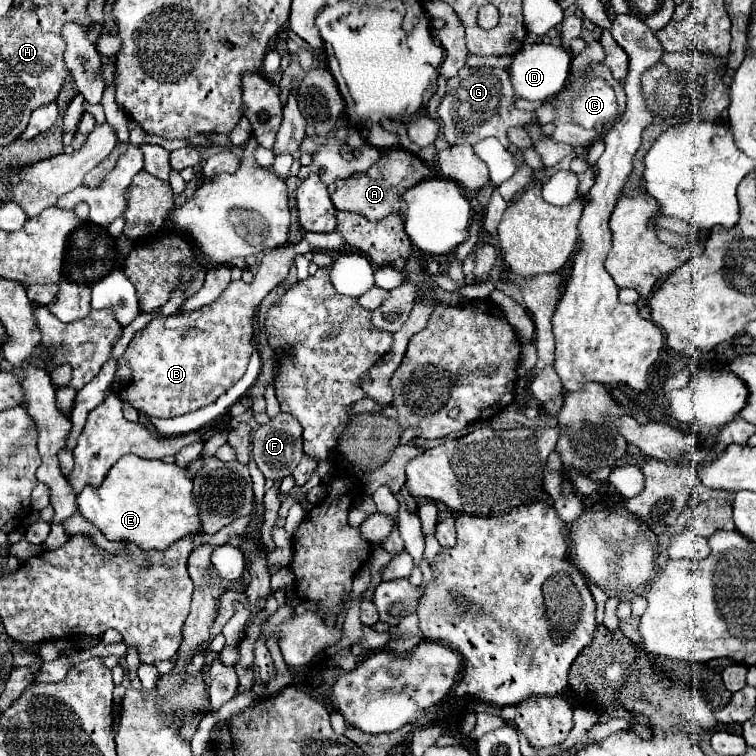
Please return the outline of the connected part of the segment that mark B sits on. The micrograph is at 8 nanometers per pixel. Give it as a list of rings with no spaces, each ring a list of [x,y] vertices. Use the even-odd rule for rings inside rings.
[[[337,231],[305,233],[295,247],[289,245],[267,251],[259,261],[253,283],[231,281],[217,301],[197,311],[183,311],[171,317],[153,313],[153,319],[137,331],[117,361],[117,365],[127,363],[131,367],[131,383],[119,391],[119,399],[149,417],[177,417],[217,401],[219,395],[245,375],[253,353],[255,311],[267,293],[287,279],[295,255],[305,255],[315,249],[339,251],[341,245],[345,243]]]

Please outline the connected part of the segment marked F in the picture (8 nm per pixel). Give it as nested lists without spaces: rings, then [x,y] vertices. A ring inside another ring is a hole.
[[[279,413],[253,433],[253,459],[265,479],[285,479],[303,457],[303,427],[289,415]]]

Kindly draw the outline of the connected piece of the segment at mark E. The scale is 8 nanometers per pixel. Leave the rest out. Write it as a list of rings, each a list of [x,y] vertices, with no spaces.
[[[123,455],[123,459],[119,459],[111,467],[111,471],[107,473],[107,477],[103,479],[103,483],[99,487],[85,487],[77,495],[77,509],[89,523],[95,523],[95,527],[109,541],[133,541],[145,551],[167,549],[173,541],[177,541],[189,533],[201,531],[199,509],[193,501],[191,489],[193,489],[193,483],[185,477],[185,471],[179,469],[177,465],[169,465],[159,459],[149,461],[149,459],[141,459],[137,455]]]

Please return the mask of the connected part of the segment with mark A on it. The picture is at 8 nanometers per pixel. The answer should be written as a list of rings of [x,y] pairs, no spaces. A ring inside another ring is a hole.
[[[389,149],[381,157],[381,161],[375,163],[367,173],[359,173],[349,179],[337,181],[331,199],[333,205],[341,211],[355,211],[363,213],[369,219],[379,219],[391,211],[399,211],[401,195],[427,177],[431,177],[431,167],[423,163],[415,153],[409,153],[405,149]]]

